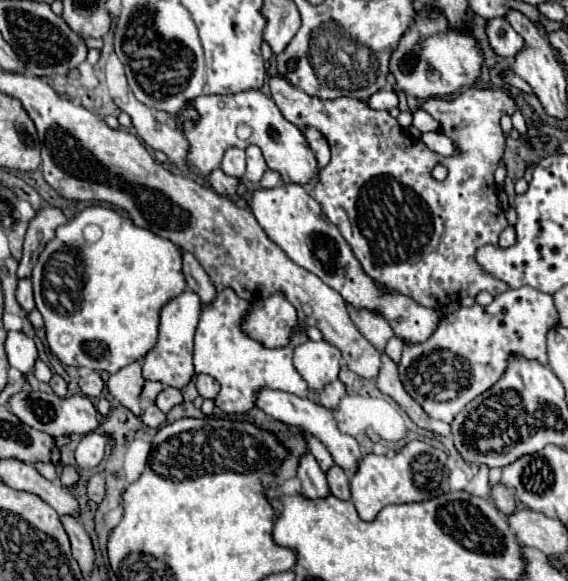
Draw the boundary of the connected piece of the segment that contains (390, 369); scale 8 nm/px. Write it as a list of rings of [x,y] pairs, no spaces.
[[[385,352],[381,354],[381,368],[379,368],[379,374],[377,374],[377,382],[375,384],[377,384],[377,388],[383,394],[391,396],[407,412],[407,416],[417,426],[427,428],[427,430],[433,430],[439,436],[449,436],[451,434],[451,426],[449,424],[445,424],[441,420],[431,420],[423,412],[423,408],[405,392],[405,388],[403,388],[403,384],[399,380],[399,374],[397,374],[397,366],[395,366],[395,362]]]

